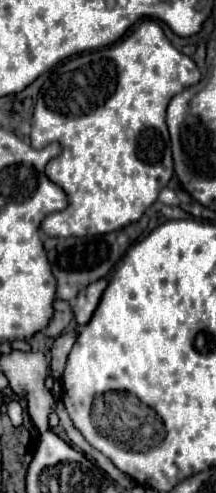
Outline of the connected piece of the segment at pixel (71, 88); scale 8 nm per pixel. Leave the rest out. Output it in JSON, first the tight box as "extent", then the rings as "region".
{"extent":[32,19,200,237],"region":[[[144,19],[140,21],[122,41],[110,45],[110,47],[104,47],[104,49],[98,49],[98,51],[88,51],[88,53],[82,53],[82,55],[76,55],[74,59],[66,61],[66,63],[60,63],[56,65],[48,79],[44,81],[40,93],[38,93],[38,99],[36,99],[36,107],[34,107],[34,117],[32,117],[32,147],[34,149],[42,149],[44,145],[56,141],[60,143],[62,147],[62,153],[58,157],[54,157],[48,165],[46,165],[46,175],[50,181],[54,181],[58,187],[64,189],[64,193],[68,195],[68,207],[64,211],[58,211],[58,213],[52,213],[48,215],[44,221],[42,221],[42,231],[50,237],[86,237],[86,235],[106,235],[106,233],[112,233],[112,231],[118,231],[134,221],[138,221],[144,211],[158,199],[158,193],[162,187],[166,187],[166,183],[170,181],[172,177],[172,171],[174,171],[174,165],[172,165],[172,153],[168,151],[168,145],[170,145],[170,137],[168,137],[168,127],[166,127],[166,107],[170,103],[170,99],[178,93],[182,93],[184,89],[192,85],[196,85],[200,81],[200,71],[196,67],[196,63],[186,57],[185,54],[174,49],[172,43],[164,37],[164,31],[162,27],[152,21],[152,19]]]}

